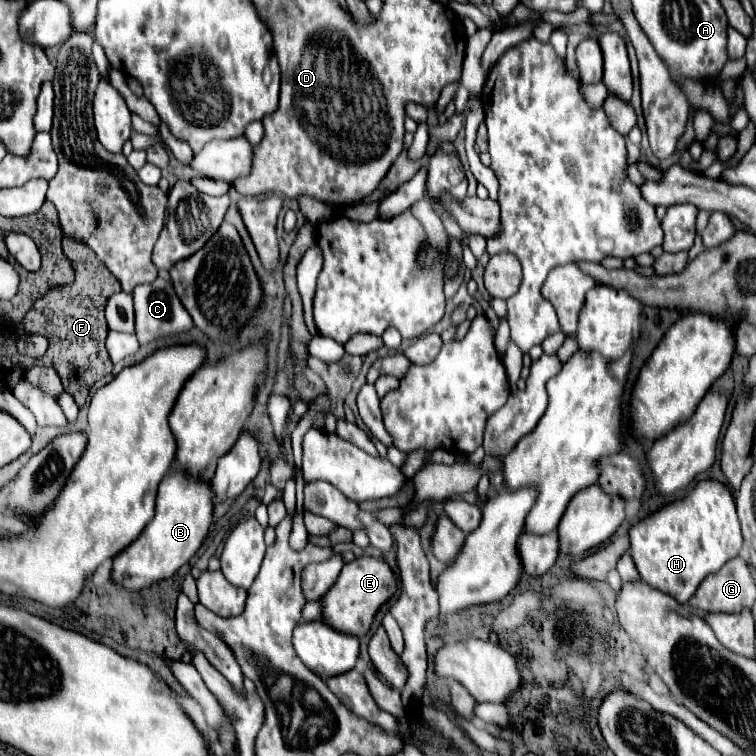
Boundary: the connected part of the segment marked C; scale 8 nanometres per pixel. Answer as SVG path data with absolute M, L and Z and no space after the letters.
M157 278L153 284L135 286L131 296L133 296L133 304L135 304L135 334L139 338L139 344L147 344L161 336L179 334L193 326L193 320L189 316L189 312L185 312L181 300L177 298L173 284L163 278Z

